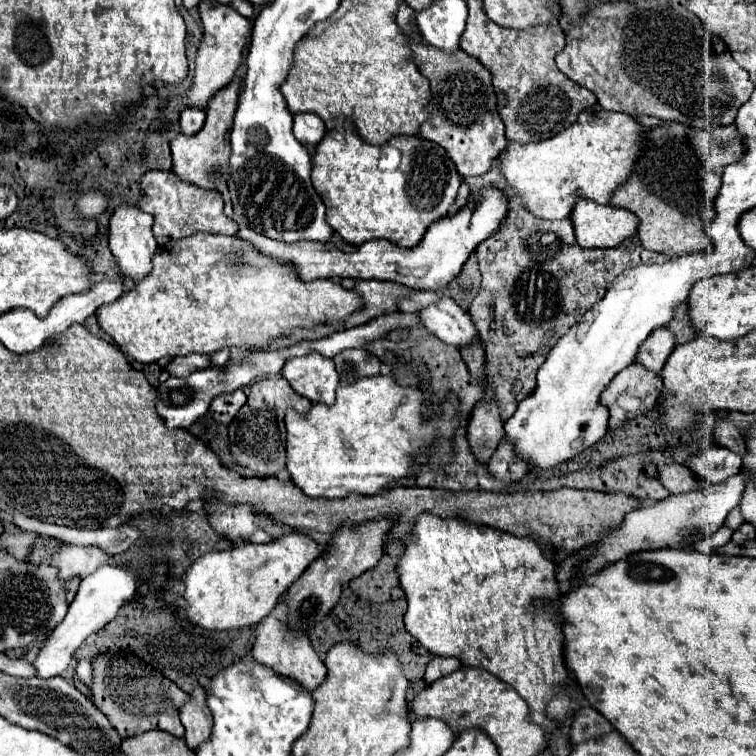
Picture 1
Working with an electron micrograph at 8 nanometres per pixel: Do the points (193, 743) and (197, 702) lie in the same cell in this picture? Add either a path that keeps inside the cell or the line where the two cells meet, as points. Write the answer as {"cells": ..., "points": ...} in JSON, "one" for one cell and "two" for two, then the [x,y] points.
{"cells":"one","points":[[194,742]]}

